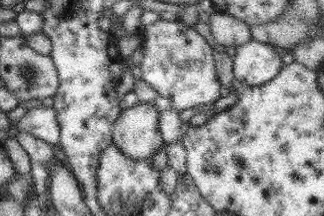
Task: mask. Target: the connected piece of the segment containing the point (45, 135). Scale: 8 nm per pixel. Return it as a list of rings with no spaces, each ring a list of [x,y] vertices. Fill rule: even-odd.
[[[40,106],[28,109],[16,123],[19,132],[29,132],[40,140],[58,146],[60,127],[53,108]]]

